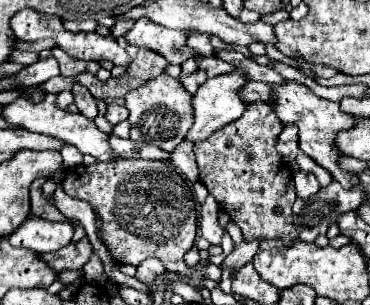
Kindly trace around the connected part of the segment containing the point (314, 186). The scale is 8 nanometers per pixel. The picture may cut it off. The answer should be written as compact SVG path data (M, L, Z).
M304 170L294 174L294 184L296 184L296 194L300 198L310 198L312 194L316 194L320 190L316 176L312 176L310 172L304 172Z

